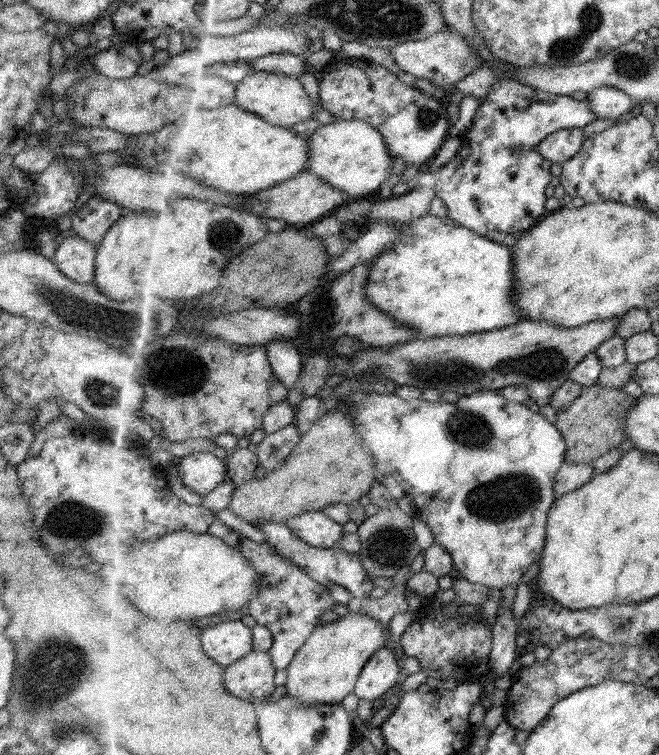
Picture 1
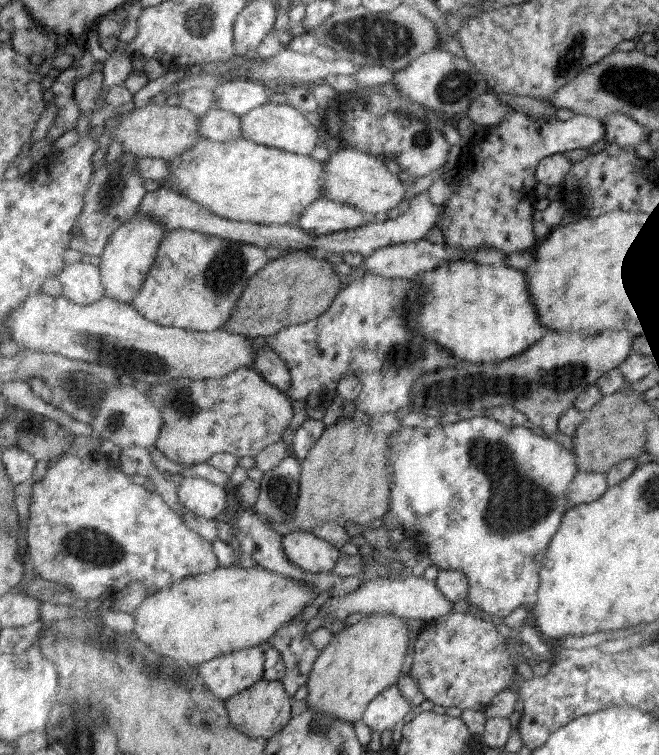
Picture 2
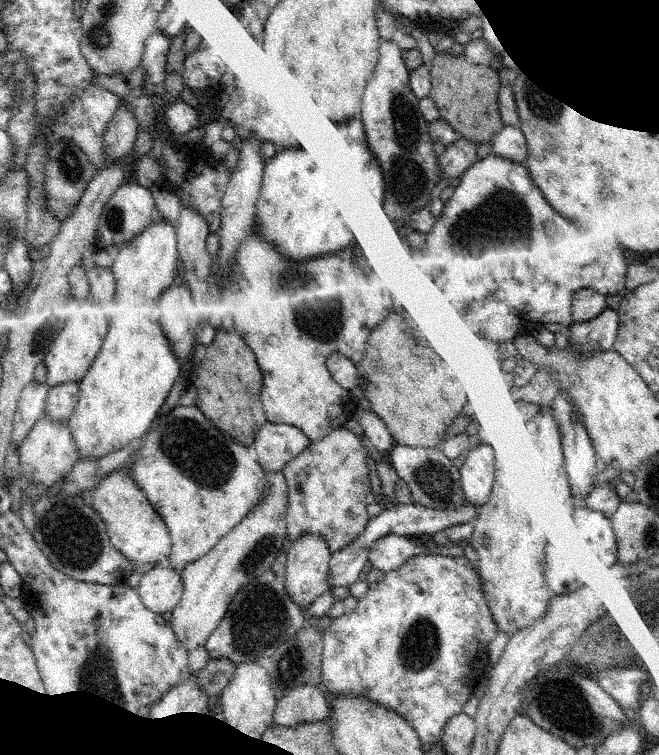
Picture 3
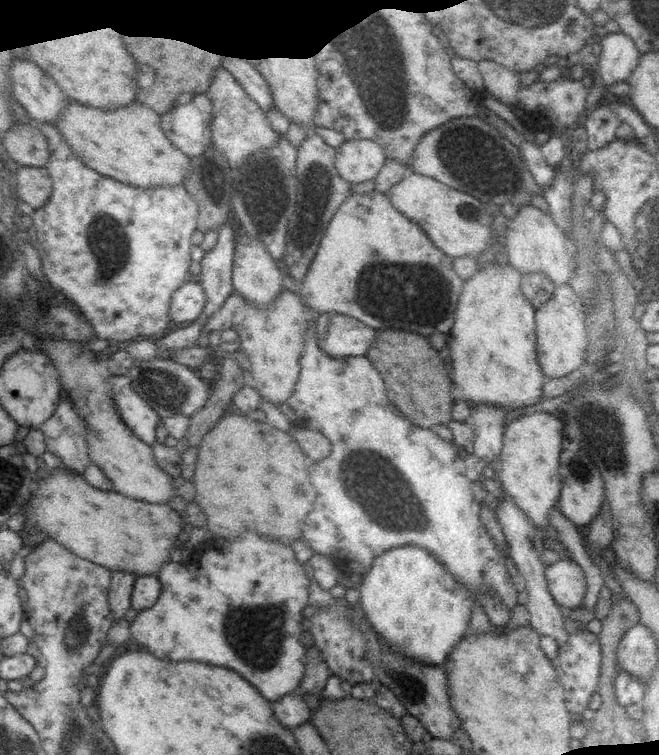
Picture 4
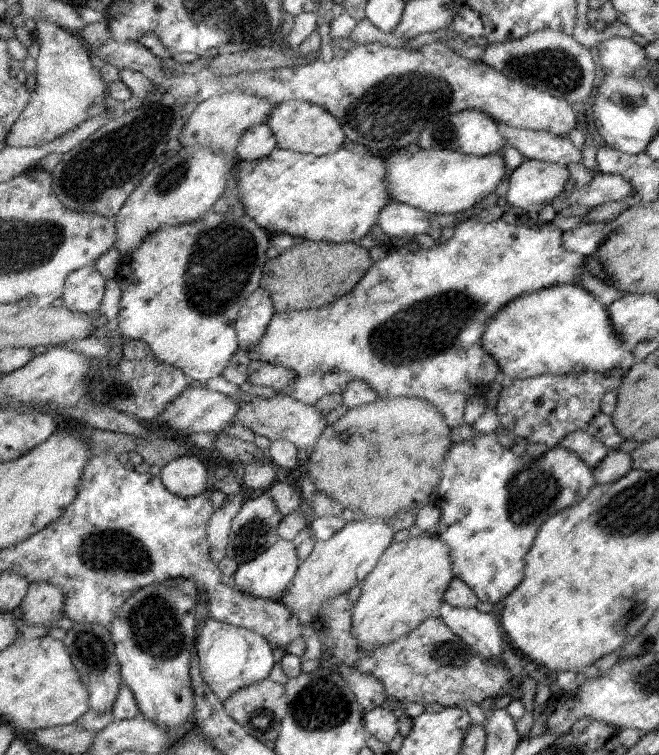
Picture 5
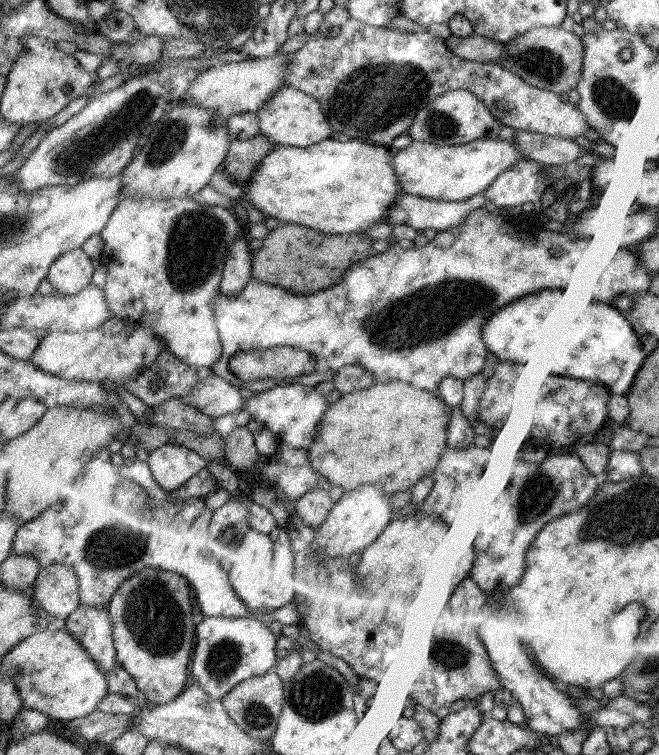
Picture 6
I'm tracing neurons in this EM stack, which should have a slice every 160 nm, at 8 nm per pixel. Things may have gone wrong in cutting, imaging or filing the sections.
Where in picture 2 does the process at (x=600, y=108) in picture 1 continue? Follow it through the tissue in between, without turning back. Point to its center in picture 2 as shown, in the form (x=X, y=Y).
(x=621, y=130)

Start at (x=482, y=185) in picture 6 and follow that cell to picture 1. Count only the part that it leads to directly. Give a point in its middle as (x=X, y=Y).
(x=351, y=154)

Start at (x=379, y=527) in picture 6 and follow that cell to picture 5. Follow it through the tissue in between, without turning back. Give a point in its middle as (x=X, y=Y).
(x=337, y=566)

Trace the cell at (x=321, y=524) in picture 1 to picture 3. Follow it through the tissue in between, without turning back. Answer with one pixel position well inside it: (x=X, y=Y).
(x=478, y=473)

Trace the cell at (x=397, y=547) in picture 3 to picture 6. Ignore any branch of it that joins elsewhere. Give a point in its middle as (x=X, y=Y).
(x=172, y=465)

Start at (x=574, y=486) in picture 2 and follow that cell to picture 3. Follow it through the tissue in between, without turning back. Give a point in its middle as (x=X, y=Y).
(x=510, y=143)

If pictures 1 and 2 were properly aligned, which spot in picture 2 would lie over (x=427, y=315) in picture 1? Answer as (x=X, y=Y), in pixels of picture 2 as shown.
(x=427, y=340)

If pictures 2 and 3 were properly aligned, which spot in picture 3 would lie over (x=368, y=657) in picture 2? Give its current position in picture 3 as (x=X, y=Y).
(x=628, y=413)

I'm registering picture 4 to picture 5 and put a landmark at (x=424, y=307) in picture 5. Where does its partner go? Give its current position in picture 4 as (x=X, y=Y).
(x=412, y=497)

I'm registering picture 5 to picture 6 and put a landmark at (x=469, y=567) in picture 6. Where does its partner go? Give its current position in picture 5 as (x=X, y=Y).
(x=463, y=566)

